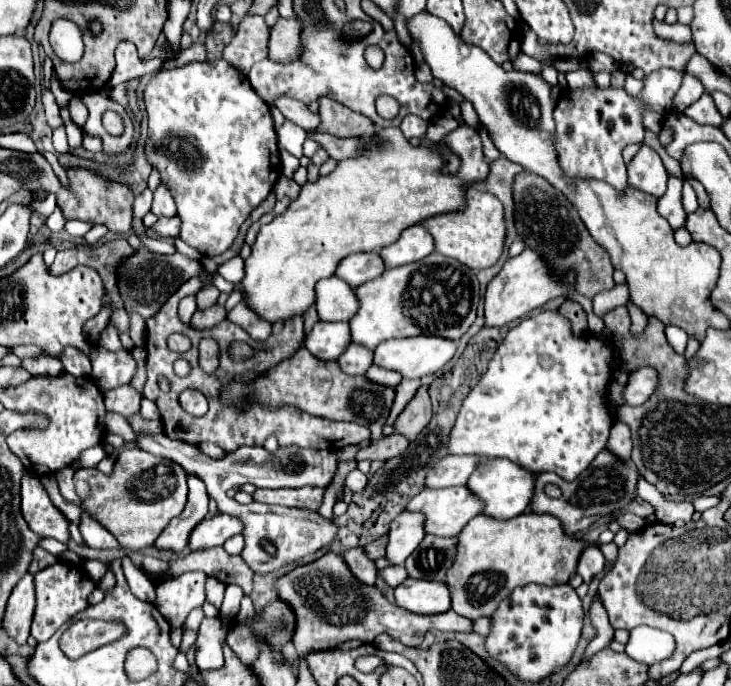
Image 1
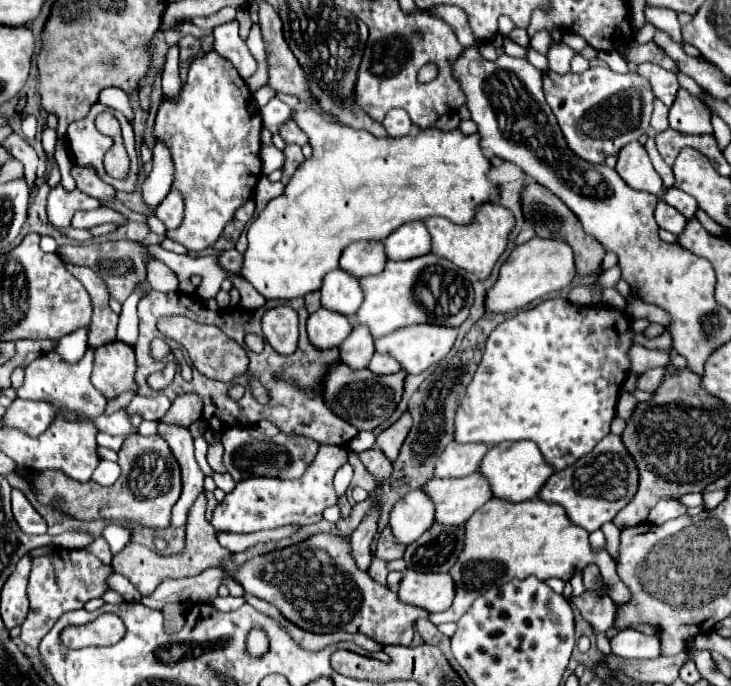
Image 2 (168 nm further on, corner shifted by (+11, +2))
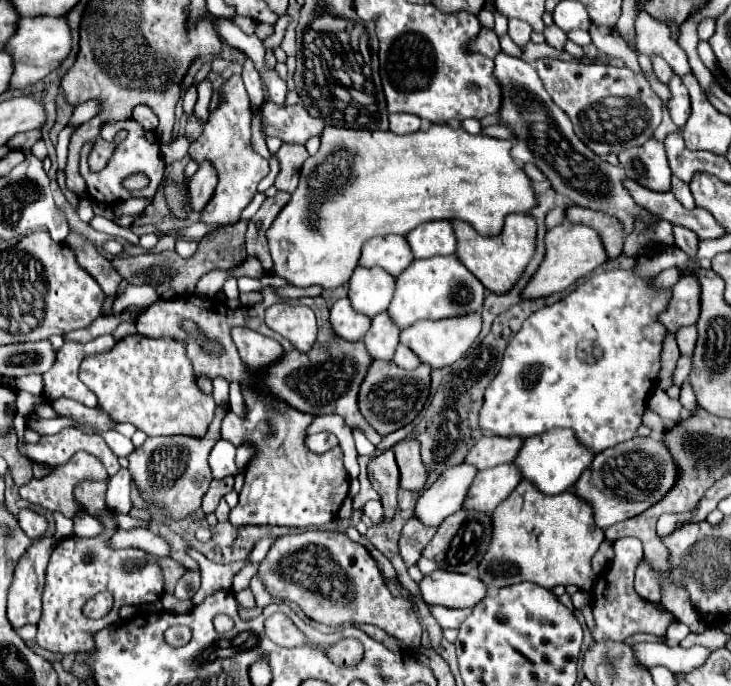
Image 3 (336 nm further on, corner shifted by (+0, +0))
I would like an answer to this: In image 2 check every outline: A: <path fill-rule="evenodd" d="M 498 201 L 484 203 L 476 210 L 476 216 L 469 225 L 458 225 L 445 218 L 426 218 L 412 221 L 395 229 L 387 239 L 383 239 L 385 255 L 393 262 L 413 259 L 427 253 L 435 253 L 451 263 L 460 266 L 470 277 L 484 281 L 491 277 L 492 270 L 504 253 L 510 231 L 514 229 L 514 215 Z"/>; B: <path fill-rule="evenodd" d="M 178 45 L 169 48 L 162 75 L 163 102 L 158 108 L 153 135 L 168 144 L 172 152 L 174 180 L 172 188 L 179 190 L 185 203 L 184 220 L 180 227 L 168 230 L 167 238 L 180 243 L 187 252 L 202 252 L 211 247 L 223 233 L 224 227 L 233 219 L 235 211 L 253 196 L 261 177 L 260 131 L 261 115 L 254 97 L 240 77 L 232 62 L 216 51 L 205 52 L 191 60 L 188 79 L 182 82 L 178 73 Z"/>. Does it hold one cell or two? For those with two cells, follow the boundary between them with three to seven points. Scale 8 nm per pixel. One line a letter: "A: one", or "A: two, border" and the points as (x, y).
A: two, border (423, 220), (422, 222), (430, 235), (431, 252)
B: two, border (183, 83), (180, 94), (174, 99), (164, 97)

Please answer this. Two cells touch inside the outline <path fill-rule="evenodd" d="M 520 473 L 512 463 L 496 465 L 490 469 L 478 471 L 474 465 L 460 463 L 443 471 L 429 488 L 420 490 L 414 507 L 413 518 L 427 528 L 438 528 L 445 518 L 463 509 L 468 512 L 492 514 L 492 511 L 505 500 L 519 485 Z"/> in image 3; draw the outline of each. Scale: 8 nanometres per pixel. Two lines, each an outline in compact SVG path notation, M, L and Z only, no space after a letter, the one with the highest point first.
M460 463L443 471L429 488L420 490L413 518L427 528L438 528L445 518L462 509L467 490L478 469Z
M512 463L478 471L467 490L462 509L492 514L492 511L514 491L519 482L520 473Z

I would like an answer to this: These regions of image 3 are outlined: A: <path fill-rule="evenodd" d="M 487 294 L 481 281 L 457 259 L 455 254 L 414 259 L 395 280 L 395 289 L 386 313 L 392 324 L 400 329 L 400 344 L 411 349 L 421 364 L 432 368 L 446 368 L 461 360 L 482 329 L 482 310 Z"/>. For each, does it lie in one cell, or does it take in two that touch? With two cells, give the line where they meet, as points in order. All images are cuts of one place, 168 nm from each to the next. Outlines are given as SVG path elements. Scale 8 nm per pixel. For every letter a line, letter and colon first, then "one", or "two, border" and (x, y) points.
A: two, border (479, 312), (451, 316), (446, 319), (422, 319), (400, 331)

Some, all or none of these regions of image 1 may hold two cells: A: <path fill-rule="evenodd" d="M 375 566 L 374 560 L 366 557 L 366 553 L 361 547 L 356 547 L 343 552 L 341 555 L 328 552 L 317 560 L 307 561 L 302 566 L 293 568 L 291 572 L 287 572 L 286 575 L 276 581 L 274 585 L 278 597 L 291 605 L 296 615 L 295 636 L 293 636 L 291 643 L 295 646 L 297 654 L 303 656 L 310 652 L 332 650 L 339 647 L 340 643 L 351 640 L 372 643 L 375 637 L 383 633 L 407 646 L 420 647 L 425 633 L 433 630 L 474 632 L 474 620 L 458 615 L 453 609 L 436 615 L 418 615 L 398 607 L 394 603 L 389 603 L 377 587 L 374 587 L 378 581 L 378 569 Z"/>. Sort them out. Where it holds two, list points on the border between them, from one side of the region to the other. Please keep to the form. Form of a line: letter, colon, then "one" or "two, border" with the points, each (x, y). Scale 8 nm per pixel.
A: two, border (341, 555), (346, 566), (355, 577), (365, 584), (373, 586)

